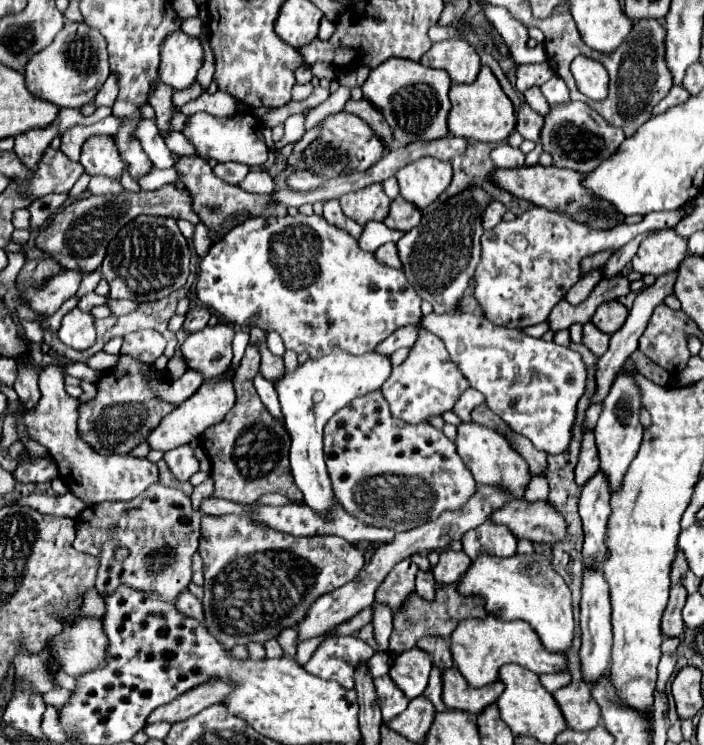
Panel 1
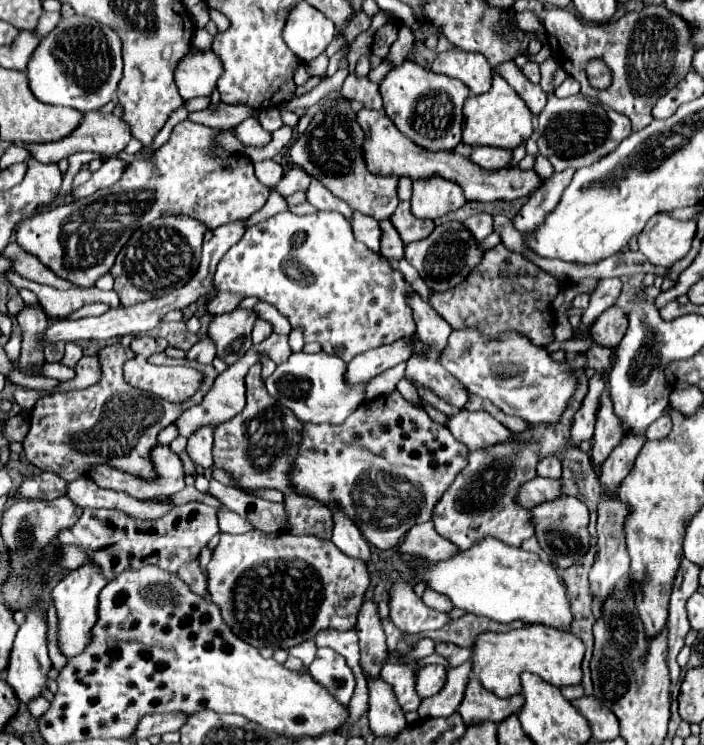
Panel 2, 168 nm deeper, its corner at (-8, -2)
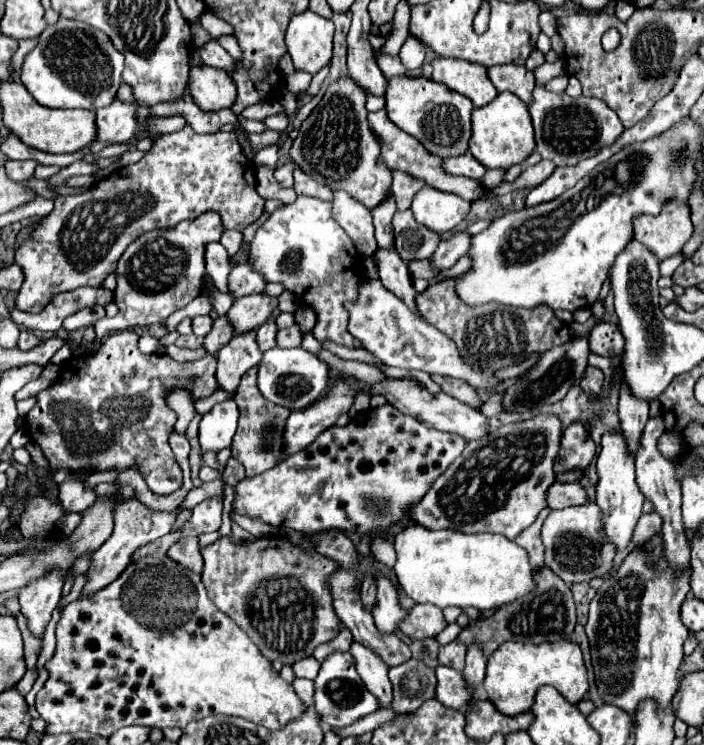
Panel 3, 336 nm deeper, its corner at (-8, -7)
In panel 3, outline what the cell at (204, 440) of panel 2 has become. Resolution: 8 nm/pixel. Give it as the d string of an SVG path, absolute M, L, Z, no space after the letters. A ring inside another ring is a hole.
M234 399L218 403L208 415L204 415L198 431L202 453L218 453L230 447L232 437L236 433L236 421L238 421L238 407Z

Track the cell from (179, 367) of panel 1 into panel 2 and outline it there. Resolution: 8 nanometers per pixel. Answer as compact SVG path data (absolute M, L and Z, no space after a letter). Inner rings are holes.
M202 338L188 350L188 360L198 360L202 364L210 364L216 356L216 346L210 338Z

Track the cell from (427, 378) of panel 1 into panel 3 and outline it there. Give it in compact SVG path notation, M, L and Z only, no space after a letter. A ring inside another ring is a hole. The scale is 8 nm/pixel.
M376 251L376 261L380 269L380 281L396 297L404 299L404 305L410 305L416 311L416 289L412 287L412 277L406 263L396 255L396 251Z

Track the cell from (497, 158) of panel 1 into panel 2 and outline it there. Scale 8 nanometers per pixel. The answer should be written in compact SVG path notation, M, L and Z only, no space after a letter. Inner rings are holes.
M482 146L482 148L472 148L468 160L484 170L494 170L494 168L506 168L510 164L510 154L512 152L508 150Z

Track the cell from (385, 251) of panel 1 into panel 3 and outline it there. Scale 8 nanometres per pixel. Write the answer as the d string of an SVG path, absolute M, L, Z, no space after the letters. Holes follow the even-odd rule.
M392 195L384 203L380 203L376 209L372 209L374 227L376 227L376 243L378 243L378 247L388 247L390 251L394 249L394 239L392 239L394 213L396 213L396 203L394 203Z

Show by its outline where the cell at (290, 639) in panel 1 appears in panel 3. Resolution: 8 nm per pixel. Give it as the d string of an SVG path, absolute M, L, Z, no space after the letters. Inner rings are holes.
M310 655L308 659L300 659L300 663L294 663L292 665L296 677L306 677L306 679L316 679L318 675L318 669L320 669L320 663Z

